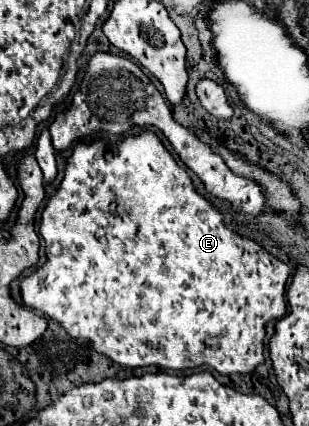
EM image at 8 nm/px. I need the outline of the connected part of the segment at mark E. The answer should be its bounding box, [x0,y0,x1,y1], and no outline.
[21,131,291,375]

